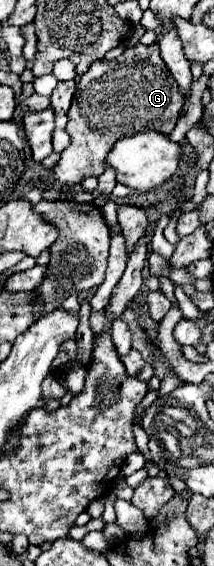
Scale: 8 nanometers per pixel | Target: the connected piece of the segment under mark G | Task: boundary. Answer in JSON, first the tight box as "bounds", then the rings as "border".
{"bounds":[51,45,183,185],"border":[[[137,45],[113,61],[95,61],[91,71],[81,77],[71,109],[67,111],[69,123],[65,131],[71,143],[51,169],[53,177],[63,185],[77,185],[85,177],[99,177],[105,171],[107,153],[121,137],[143,131],[169,135],[179,121],[181,109],[183,95],[179,95],[179,87],[161,59],[157,45]]]}

